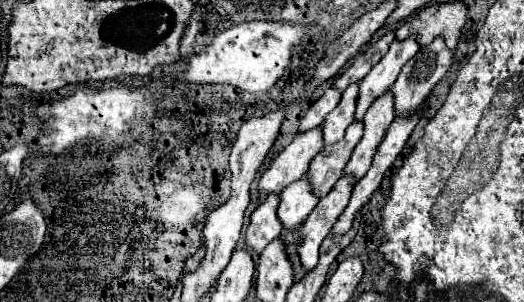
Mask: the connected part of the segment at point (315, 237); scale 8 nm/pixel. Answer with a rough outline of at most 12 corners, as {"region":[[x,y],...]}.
{"region":[[341,178],[319,198],[301,226],[297,246],[305,270],[319,260],[319,246],[345,210],[355,182]]}

